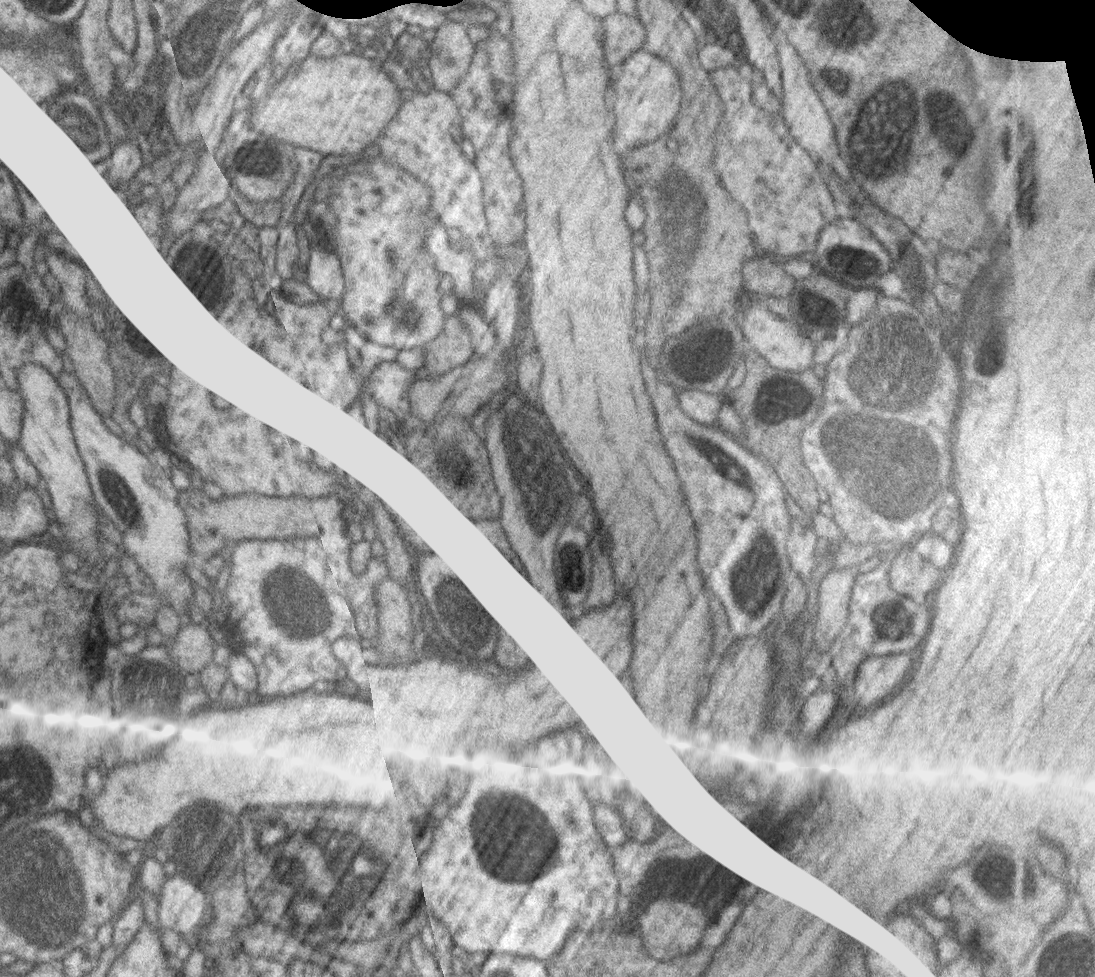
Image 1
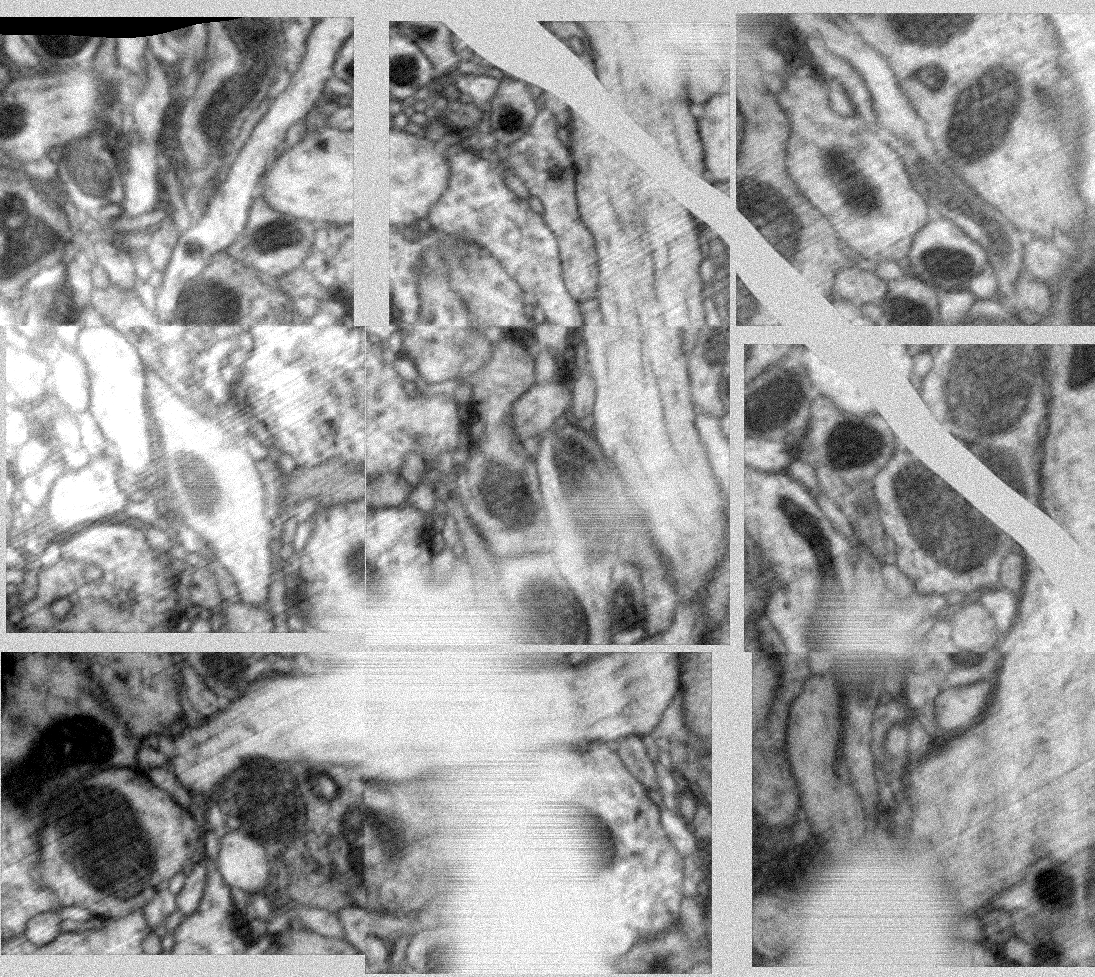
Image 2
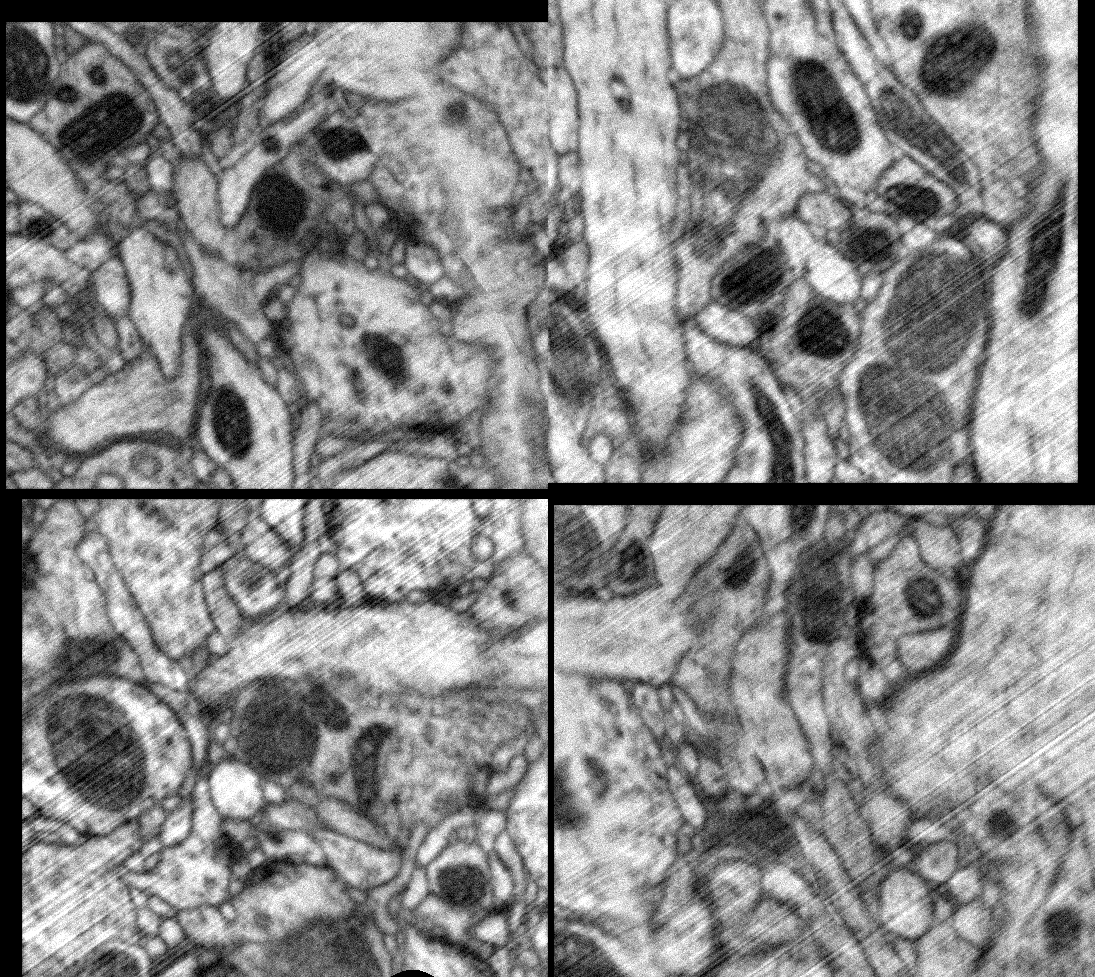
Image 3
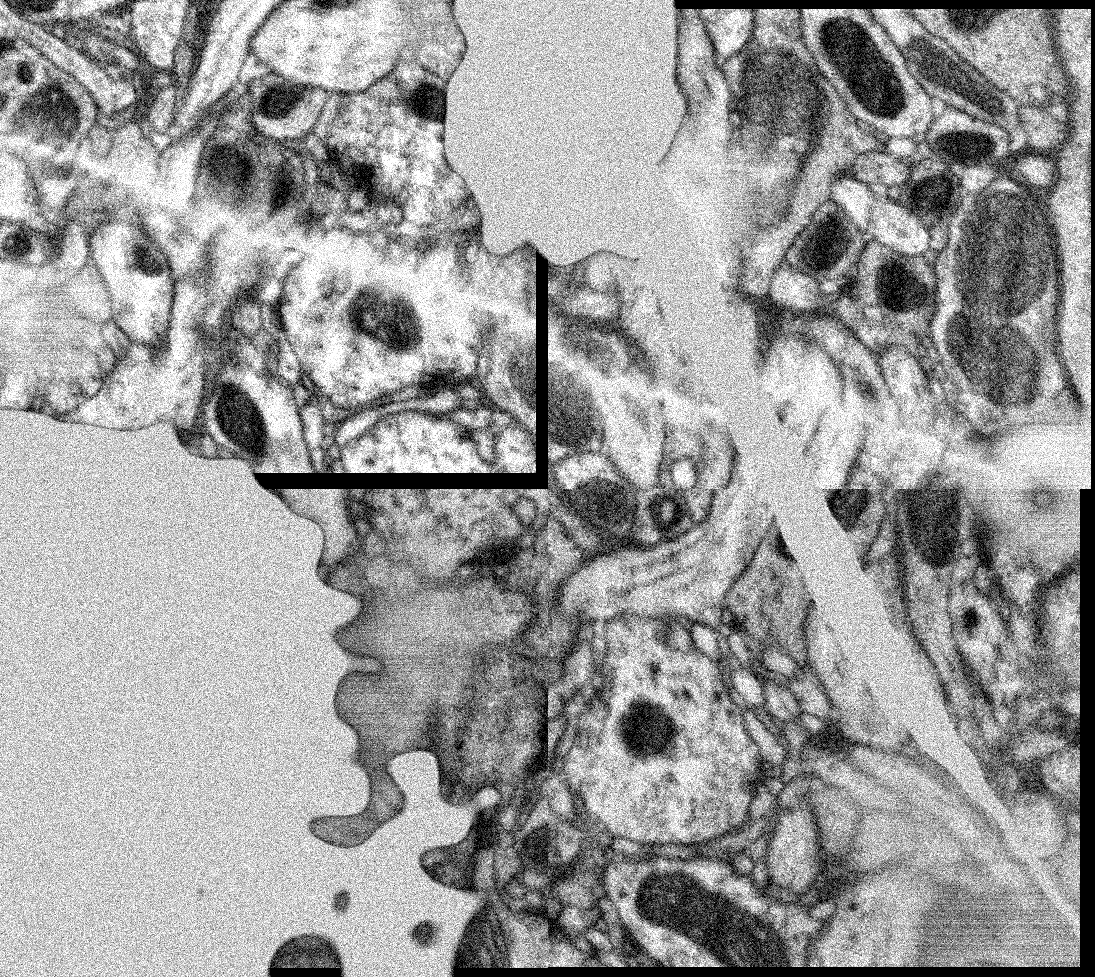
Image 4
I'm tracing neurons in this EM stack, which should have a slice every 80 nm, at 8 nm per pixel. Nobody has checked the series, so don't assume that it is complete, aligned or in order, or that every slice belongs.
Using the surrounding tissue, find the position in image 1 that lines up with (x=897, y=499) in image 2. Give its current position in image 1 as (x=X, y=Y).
(x=828, y=452)

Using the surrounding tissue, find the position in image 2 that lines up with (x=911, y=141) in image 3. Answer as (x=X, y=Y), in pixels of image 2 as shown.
(x=945, y=202)

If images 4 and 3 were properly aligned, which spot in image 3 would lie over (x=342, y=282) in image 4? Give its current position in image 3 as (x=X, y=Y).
(x=348, y=320)

